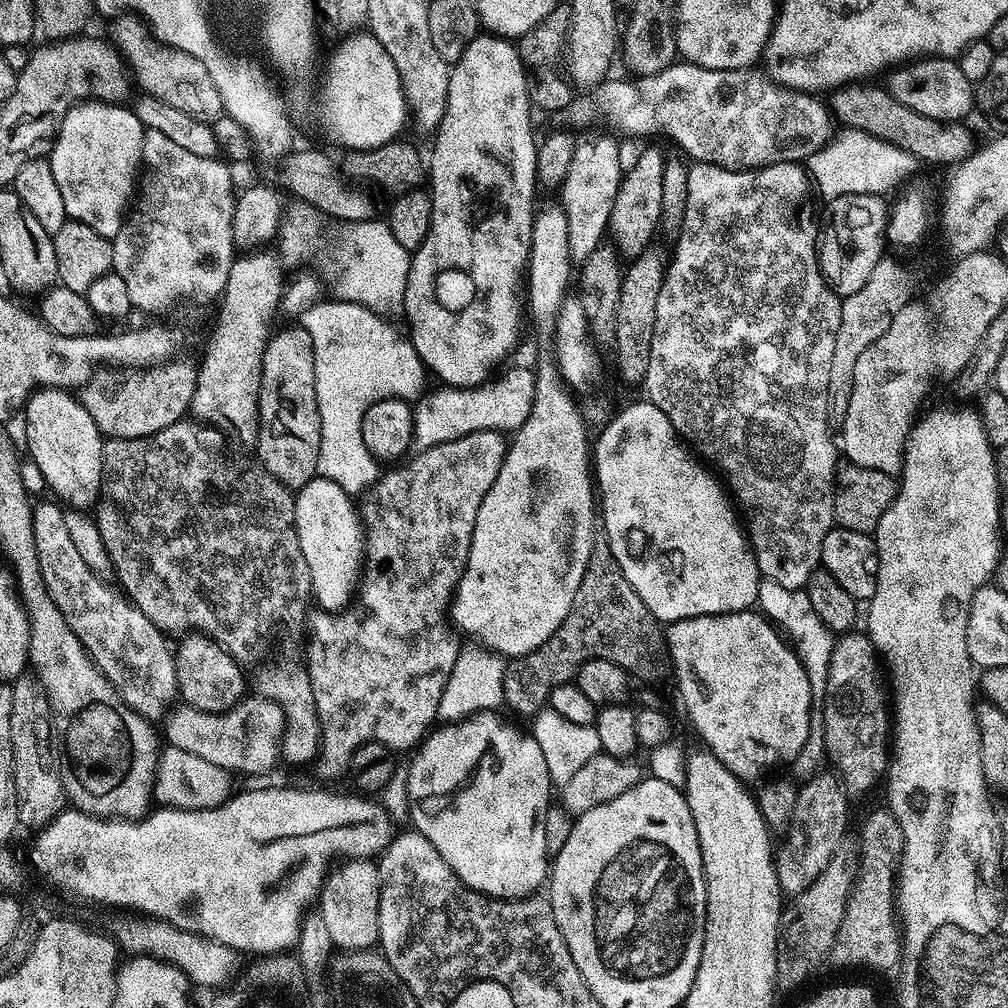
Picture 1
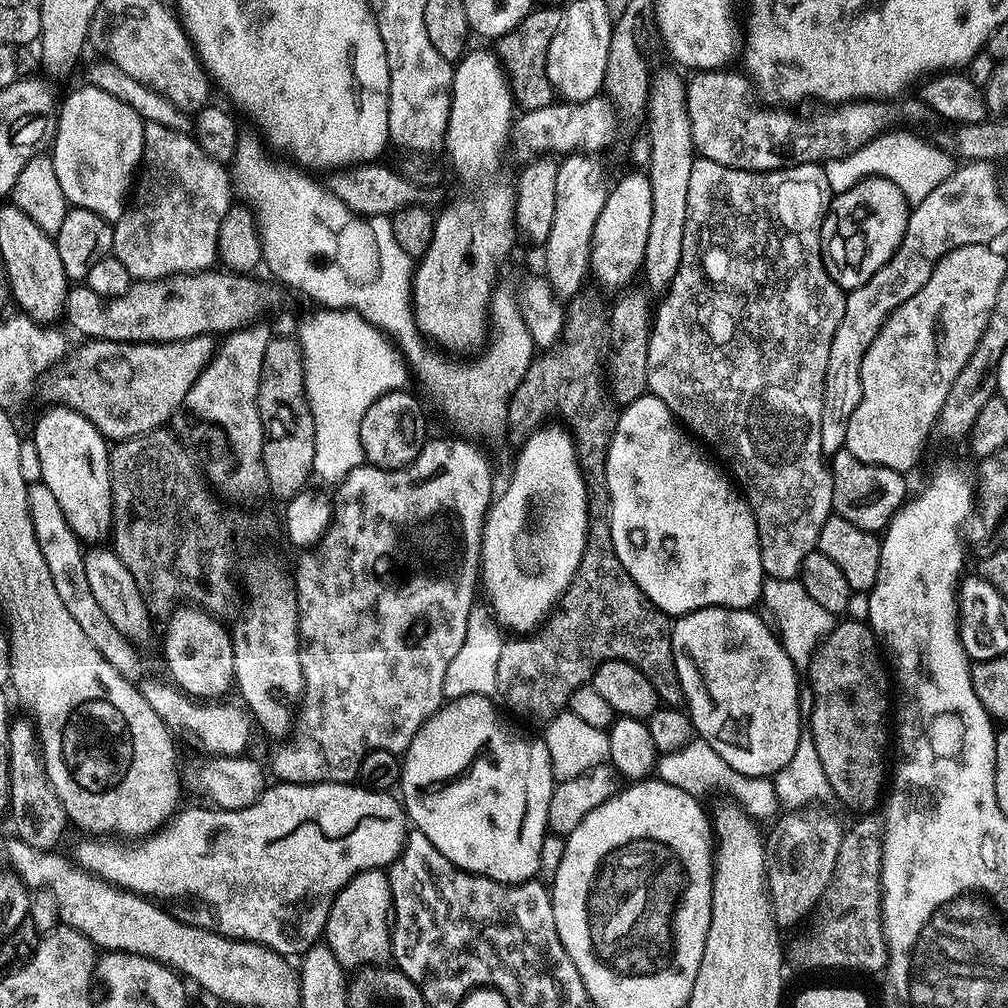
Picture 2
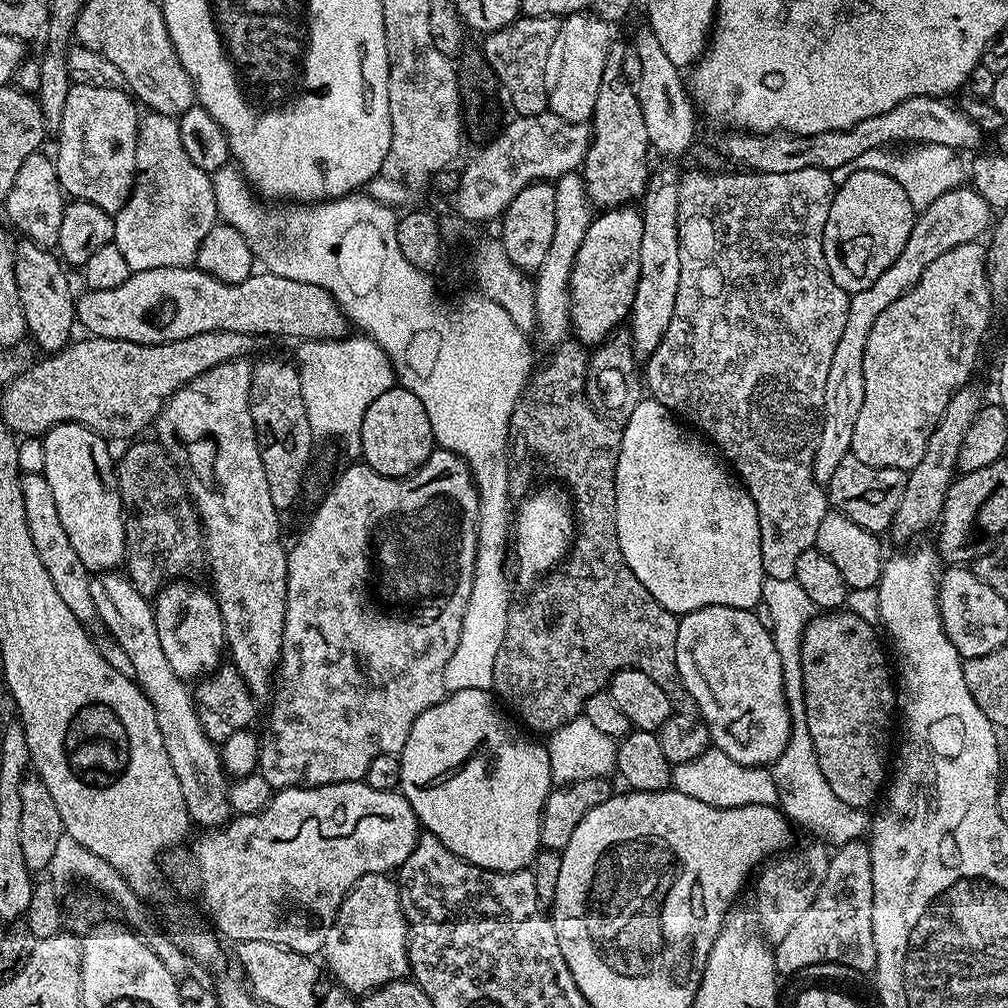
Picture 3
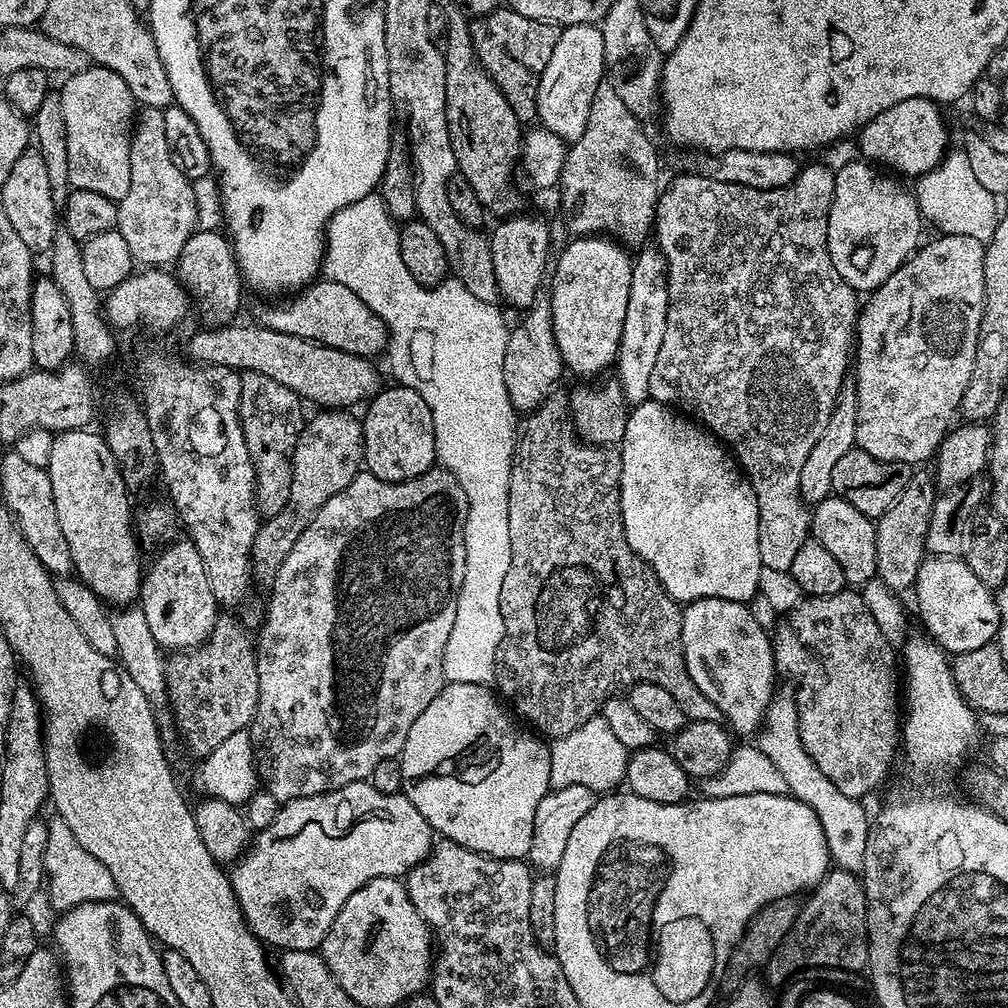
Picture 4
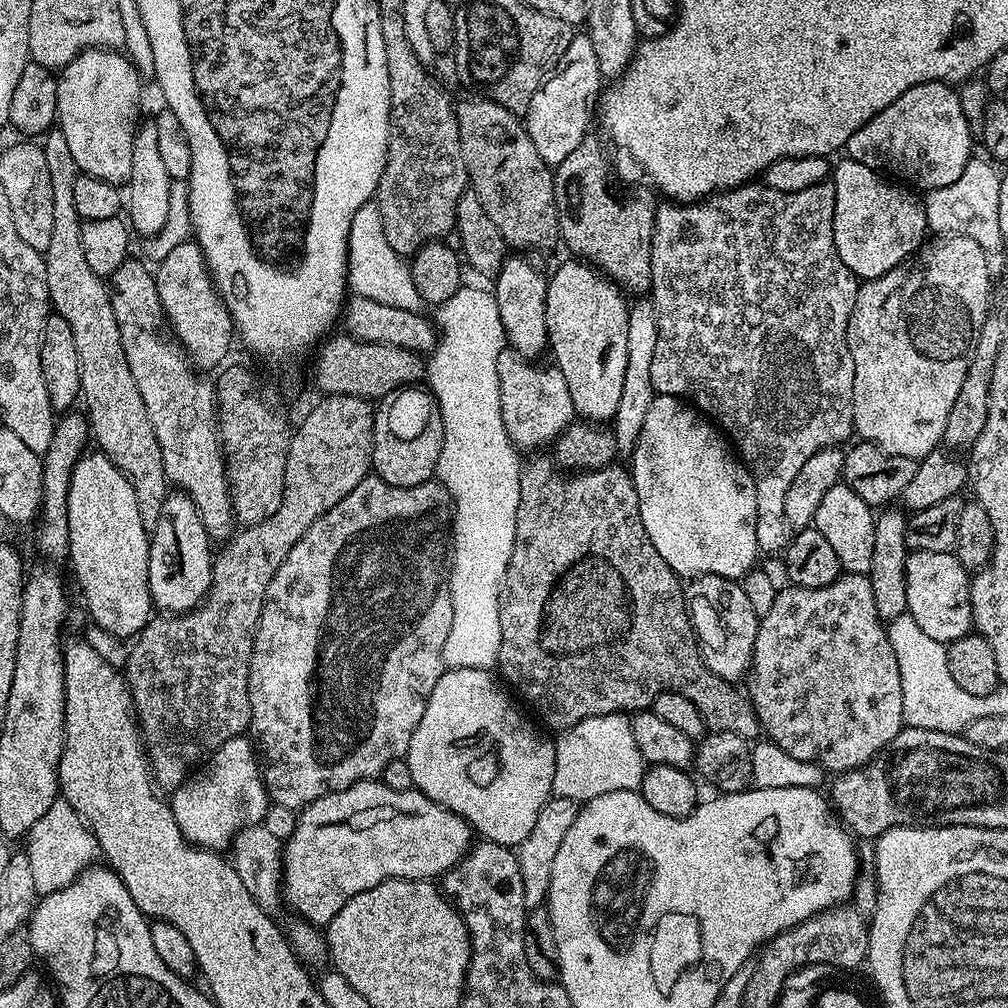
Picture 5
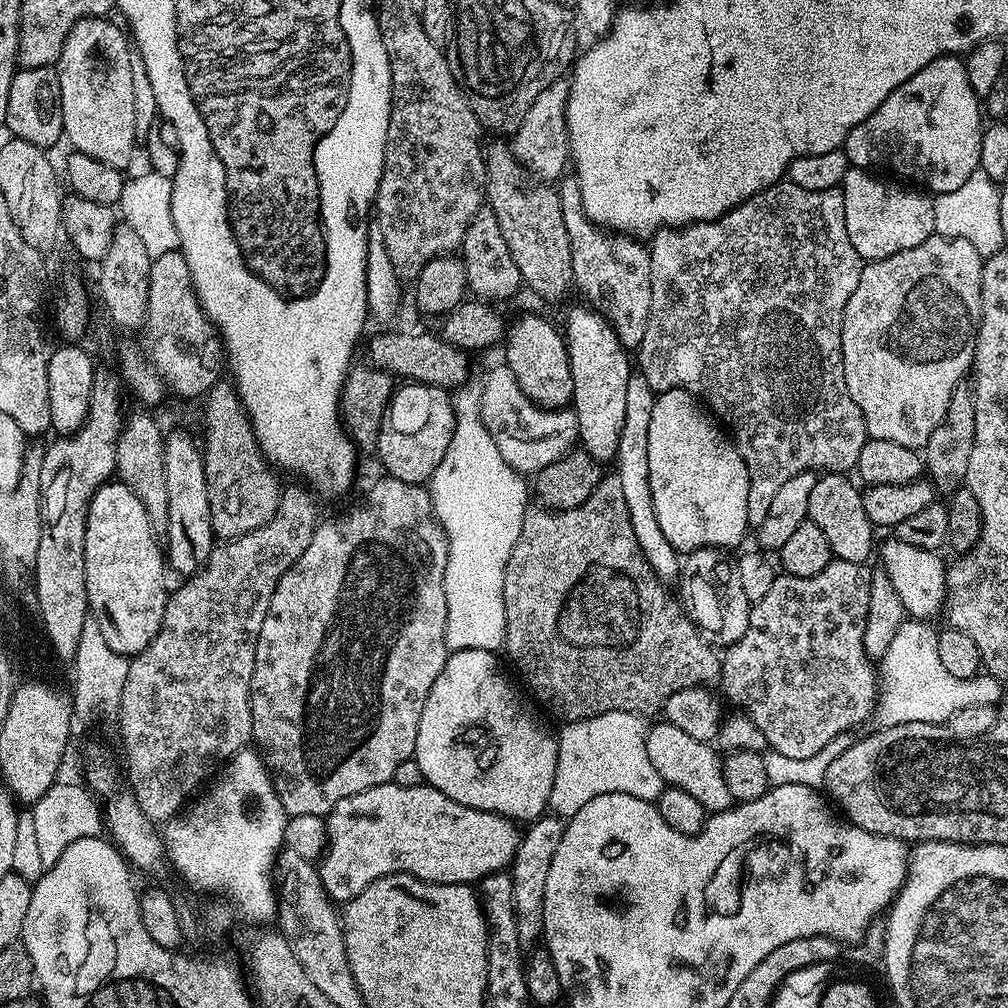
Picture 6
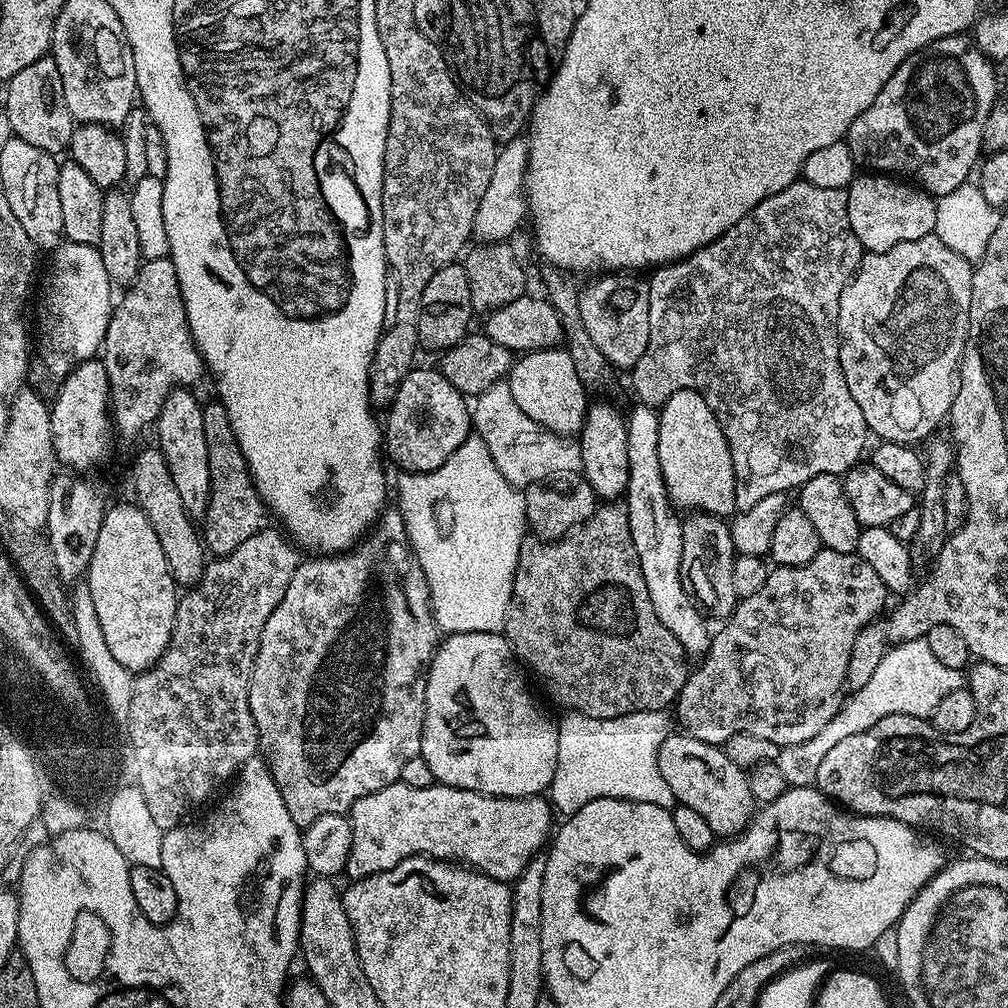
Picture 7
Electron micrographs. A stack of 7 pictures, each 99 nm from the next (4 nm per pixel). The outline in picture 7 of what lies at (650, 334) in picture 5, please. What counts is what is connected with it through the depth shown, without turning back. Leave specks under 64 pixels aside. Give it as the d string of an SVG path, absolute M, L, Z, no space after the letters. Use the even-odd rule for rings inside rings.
M637 403L636 409L626 416L628 433L626 446L630 454L630 478L626 493L626 507L630 518L630 534L634 538L634 546L640 555L642 574L646 578L646 590L650 594L650 602L654 602L654 614L682 642L685 653L692 658L700 658L707 653L710 643L710 628L705 613L693 600L680 577L682 562L682 523L677 509L668 497L666 482L662 478L662 462L658 462L658 426L660 417L657 409L647 404Z

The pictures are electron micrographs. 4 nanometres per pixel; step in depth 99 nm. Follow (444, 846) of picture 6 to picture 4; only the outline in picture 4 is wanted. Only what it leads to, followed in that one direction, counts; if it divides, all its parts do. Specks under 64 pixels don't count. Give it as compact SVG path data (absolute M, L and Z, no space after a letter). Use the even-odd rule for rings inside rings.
M371 782L347 784L333 792L323 792L322 794L314 794L306 798L287 801L274 818L274 822L270 826L259 829L255 833L254 839L249 843L244 855L240 857L238 862L231 865L230 879L232 889L240 903L244 921L248 923L252 933L261 942L268 946L273 944L274 947L280 948L279 950L287 950L289 952L294 950L316 952L326 938L330 926L334 926L334 918L338 918L338 910L342 910L342 906L346 906L346 898L350 898L350 894L354 894L354 890L366 886L366 882L370 882L374 878L403 877L416 864L420 864L425 860L432 850L433 843L434 833L432 828L426 822L426 818L422 818L422 814L418 814L418 810L405 796L402 794L399 796L382 794L378 790L374 790Z

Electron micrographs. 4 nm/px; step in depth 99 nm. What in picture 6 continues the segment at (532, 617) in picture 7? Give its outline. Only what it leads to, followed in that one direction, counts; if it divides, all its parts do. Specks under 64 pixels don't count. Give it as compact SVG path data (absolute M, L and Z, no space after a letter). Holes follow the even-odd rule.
M614 474L601 475L596 489L592 491L590 498L586 498L586 502L582 502L582 506L562 508L556 511L547 506L532 506L525 512L522 534L518 534L518 542L514 542L514 550L510 550L510 562L506 562L506 574L504 575L506 634L503 651L508 652L509 658L516 663L521 678L528 683L527 691L535 697L539 707L549 708L560 719L560 722L585 720L607 712L659 713L664 703L670 698L670 694L674 694L679 688L715 685L720 679L722 663L718 652L716 656L715 650L717 649L693 624L688 613L684 611L681 601L673 593L672 597L664 588L667 588L665 581L657 576L642 546L638 546L638 538L634 538L630 510L626 510L626 498L622 498L622 482Z

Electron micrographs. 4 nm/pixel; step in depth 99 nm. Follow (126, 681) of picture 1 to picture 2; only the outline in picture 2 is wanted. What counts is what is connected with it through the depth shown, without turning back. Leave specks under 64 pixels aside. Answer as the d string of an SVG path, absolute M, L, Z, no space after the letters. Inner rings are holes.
M44 483L28 485L28 505L30 506L30 518L34 522L34 538L38 538L38 550L42 550L42 558L46 558L46 566L50 570L50 578L54 578L54 587L58 589L58 598L62 598L62 606L70 610L74 622L82 626L86 638L94 642L98 654L114 666L118 674L122 674L128 681L136 682L144 672L144 660L140 652L131 644L133 641L110 618L106 618L106 610L98 606L94 594L90 594L90 582L86 582L86 570L84 569L85 549L82 540L70 530L70 522L66 522L66 514L62 514L62 506L58 506L58 498L50 494L50 490Z

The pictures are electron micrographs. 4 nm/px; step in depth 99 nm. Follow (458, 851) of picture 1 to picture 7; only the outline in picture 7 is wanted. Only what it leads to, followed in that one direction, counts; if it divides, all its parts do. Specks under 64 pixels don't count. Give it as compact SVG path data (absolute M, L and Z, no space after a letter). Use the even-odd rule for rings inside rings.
M457 632L445 635L439 641L436 653L432 655L432 665L428 668L426 682L426 706L424 707L424 733L420 739L420 755L426 758L430 771L433 772L436 783L445 784L451 788L474 790L487 796L501 796L502 798L522 798L523 796L539 796L547 793L552 787L554 770L558 766L558 724L555 719L548 717L548 712L532 697L524 676L520 673L521 665L512 650L507 636L500 632Z

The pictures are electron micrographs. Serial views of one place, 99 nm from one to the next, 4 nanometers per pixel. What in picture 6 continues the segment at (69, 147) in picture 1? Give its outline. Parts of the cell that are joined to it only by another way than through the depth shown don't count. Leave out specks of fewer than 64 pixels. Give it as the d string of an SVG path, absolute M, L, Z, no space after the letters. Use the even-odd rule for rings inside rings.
M91 16L79 20L70 30L62 46L58 71L62 94L63 139L69 140L75 151L90 154L90 158L98 158L98 162L106 162L110 166L124 170L131 162L136 148L138 152L134 126L134 82L130 82L130 54L133 49L130 47L125 29L123 27L120 29L110 21L111 19L103 16Z

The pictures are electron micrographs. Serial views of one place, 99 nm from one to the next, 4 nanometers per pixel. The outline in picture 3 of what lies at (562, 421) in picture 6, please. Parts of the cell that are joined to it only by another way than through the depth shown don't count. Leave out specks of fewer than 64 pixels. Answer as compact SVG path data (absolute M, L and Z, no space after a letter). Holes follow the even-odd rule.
M579 171L568 172L555 181L554 190L554 238L550 241L550 250L546 253L546 262L534 276L536 286L536 327L535 335L549 346L560 344L570 332L570 274L578 246L586 238L586 230L594 219L593 205L588 203L584 177Z

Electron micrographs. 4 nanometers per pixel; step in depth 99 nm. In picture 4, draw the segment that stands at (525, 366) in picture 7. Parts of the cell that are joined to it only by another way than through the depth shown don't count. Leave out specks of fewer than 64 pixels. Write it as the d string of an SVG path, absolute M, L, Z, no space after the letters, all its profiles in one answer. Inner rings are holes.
M525 214L511 215L501 219L497 228L490 232L488 245L490 256L494 258L494 274L498 278L498 286L503 303L513 304L519 310L527 310L541 299L540 287L545 287L546 277L550 272L550 258L548 262L548 247L552 240L548 237L548 224L540 216L524 216Z

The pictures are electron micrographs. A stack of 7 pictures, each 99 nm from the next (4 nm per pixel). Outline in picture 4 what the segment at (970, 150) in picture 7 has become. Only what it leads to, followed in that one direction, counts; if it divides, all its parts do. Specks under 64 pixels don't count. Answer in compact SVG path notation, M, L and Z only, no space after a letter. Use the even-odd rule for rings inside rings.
M906 98L906 102L898 102L898 106L890 106L890 110L882 110L878 118L860 129L860 152L865 161L876 166L883 166L901 177L919 178L934 170L949 151L948 124L940 113L941 105L935 100L926 98Z

